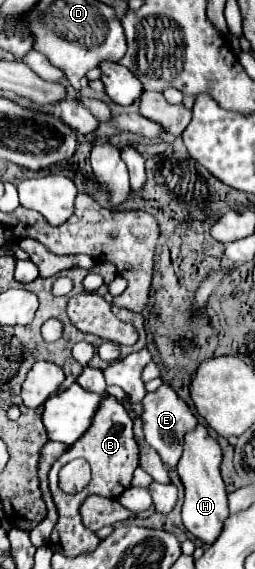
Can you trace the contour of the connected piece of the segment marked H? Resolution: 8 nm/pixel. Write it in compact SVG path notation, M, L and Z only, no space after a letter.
M196 424L194 430L184 434L184 452L176 466L184 488L184 506L182 506L182 522L190 534L200 538L204 544L212 544L214 538L220 536L224 518L228 516L228 498L226 498L226 486L220 476L220 462L222 462L222 450L220 444L208 434L206 426Z

